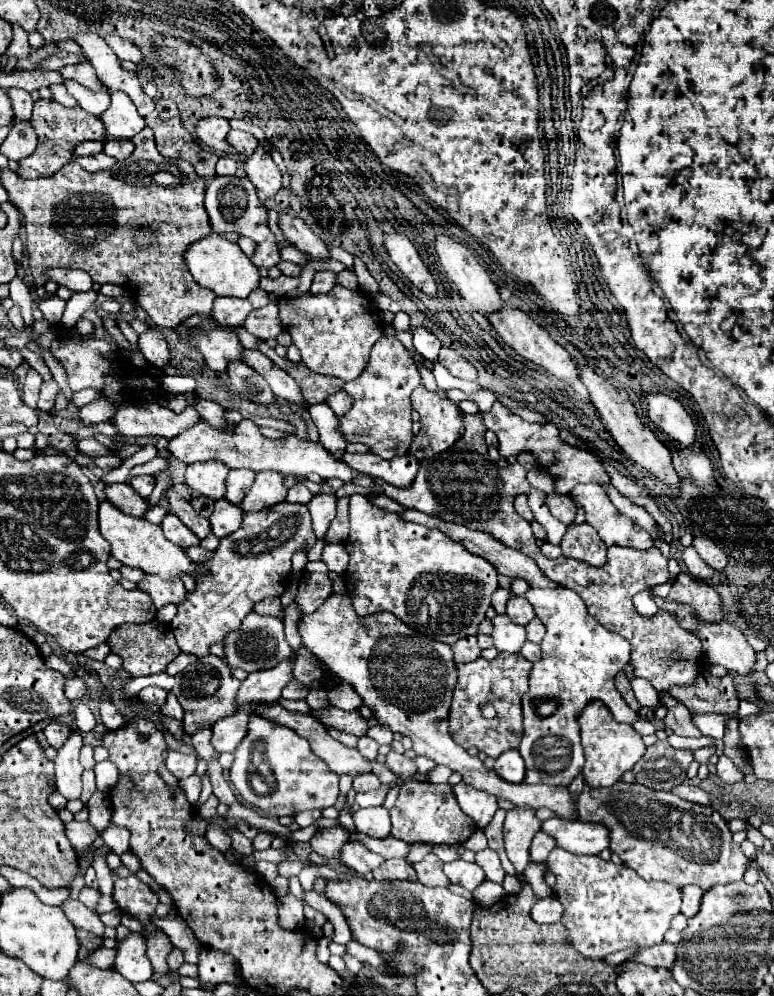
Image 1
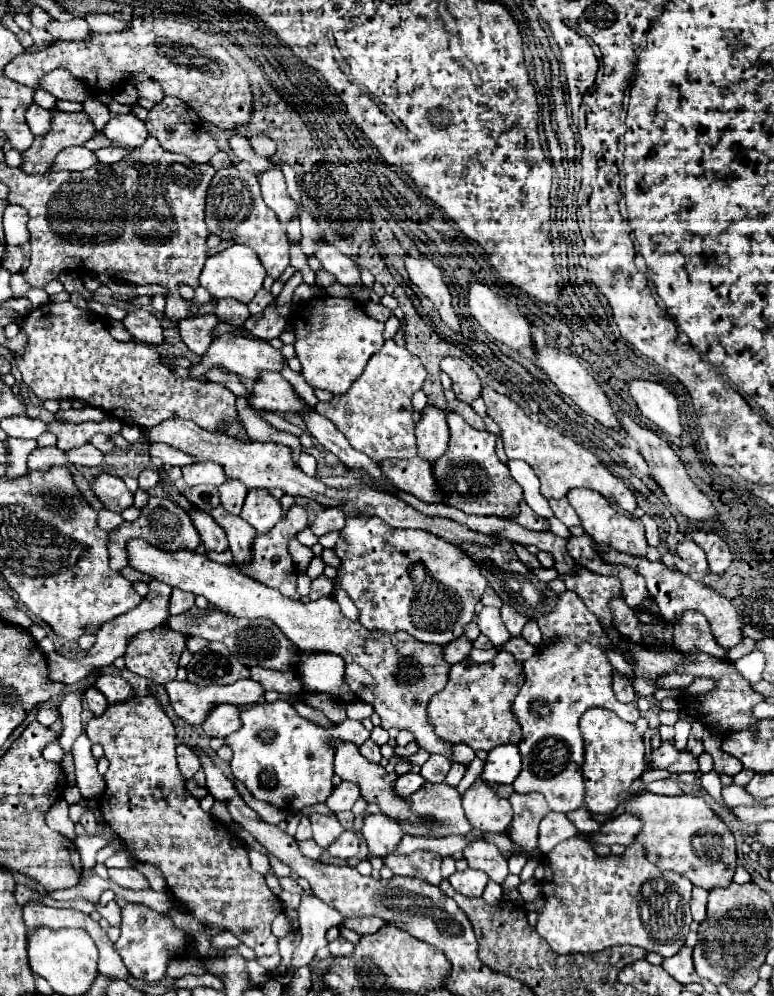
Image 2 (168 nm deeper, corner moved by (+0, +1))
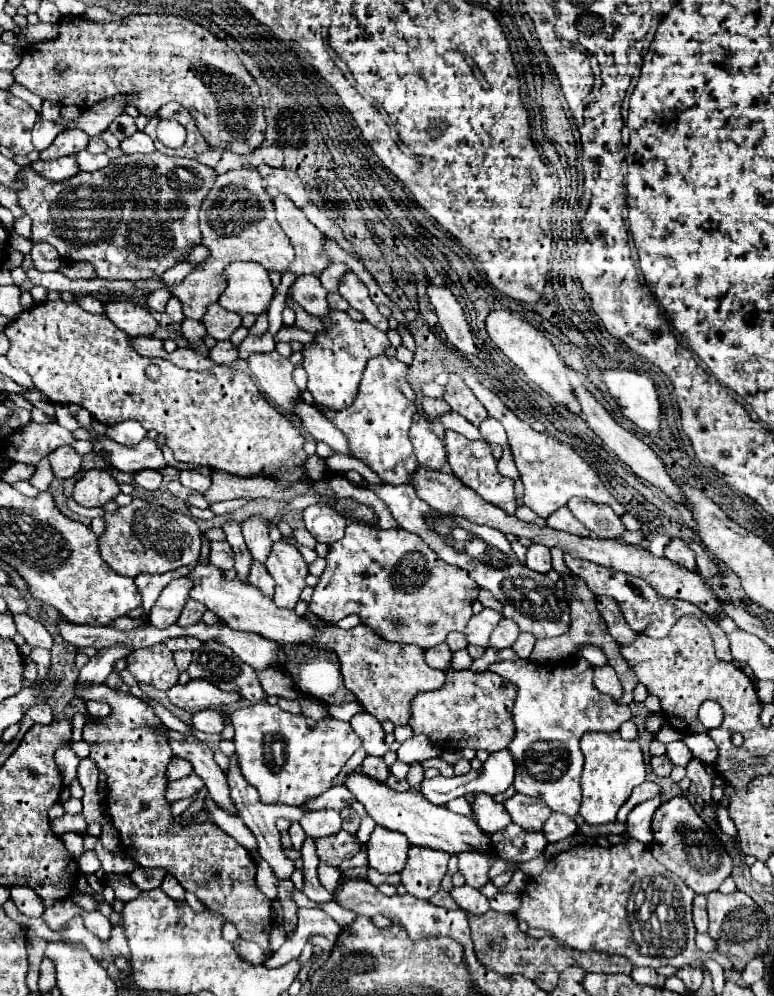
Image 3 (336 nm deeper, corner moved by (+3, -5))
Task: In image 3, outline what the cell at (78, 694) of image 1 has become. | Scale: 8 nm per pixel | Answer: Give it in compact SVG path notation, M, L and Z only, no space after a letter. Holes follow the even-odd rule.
M86 702L86 708L92 718L106 718L110 714L110 706L106 702Z

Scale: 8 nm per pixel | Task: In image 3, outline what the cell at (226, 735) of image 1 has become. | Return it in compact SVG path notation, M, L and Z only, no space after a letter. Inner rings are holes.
M198 710L192 714L192 726L206 734L220 734L224 728L224 716L214 710Z

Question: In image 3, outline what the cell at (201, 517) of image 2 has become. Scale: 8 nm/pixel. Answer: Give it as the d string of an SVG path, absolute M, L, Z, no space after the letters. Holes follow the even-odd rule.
M212 542L210 562L212 562L214 566L218 566L220 570L230 570L230 568L234 568L234 556L232 556L230 546L226 546L226 542Z

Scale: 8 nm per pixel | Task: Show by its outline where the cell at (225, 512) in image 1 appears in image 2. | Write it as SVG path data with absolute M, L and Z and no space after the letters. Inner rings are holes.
M221 506L213 508L209 514L225 530L229 548L231 548L237 564L247 564L251 558L249 546L257 534L257 532L253 532L253 526L245 524L245 520L241 520L241 516L229 516L229 512L225 512L225 508L221 508Z

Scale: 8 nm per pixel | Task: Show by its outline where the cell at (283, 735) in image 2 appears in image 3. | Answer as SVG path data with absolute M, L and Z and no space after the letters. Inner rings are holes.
M252 704L248 708L240 708L230 714L232 724L236 728L234 744L236 754L240 758L240 768L244 778L258 790L260 800L264 804L288 804L300 806L306 798L318 796L334 786L334 780L348 758L362 746L362 740L352 730L350 722L342 720L312 720L302 714L284 712L280 706L270 704Z

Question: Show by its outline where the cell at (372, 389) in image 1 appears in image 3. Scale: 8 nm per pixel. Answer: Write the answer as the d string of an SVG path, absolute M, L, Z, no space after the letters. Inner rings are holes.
M396 356L370 358L352 406L340 412L320 410L338 430L348 436L352 454L366 462L386 484L410 482L410 474L414 474L418 468L412 452L412 442L408 438L412 416L418 412L418 406L398 390L398 378L404 376L408 376L408 366L402 364Z

